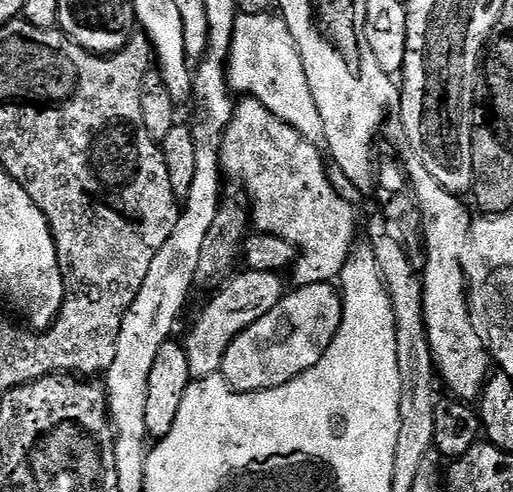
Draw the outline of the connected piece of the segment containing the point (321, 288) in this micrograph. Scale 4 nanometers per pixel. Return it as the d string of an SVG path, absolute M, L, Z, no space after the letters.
M331 283L311 284L289 291L282 297L280 304L270 310L270 314L262 314L262 318L258 318L254 326L242 330L242 334L238 334L234 342L230 342L230 350L226 350L226 358L220 367L224 381L232 391L242 393L270 390L298 378L303 372L322 362L322 354L326 354L330 342L334 342L343 317L344 301Z

